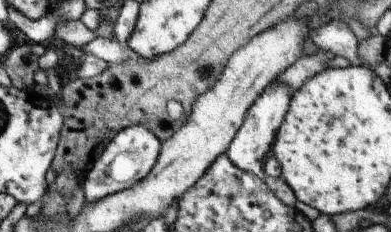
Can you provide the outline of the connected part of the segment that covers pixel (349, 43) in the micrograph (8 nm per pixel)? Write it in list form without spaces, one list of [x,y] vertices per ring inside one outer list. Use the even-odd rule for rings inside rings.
[[[331,21],[317,29],[309,29],[309,39],[323,51],[345,57],[352,67],[365,67],[357,57],[357,41],[343,21]]]

